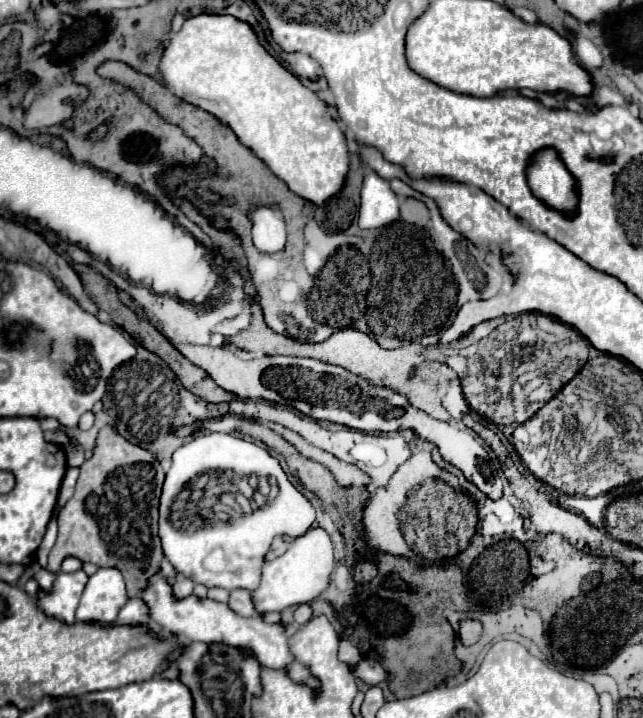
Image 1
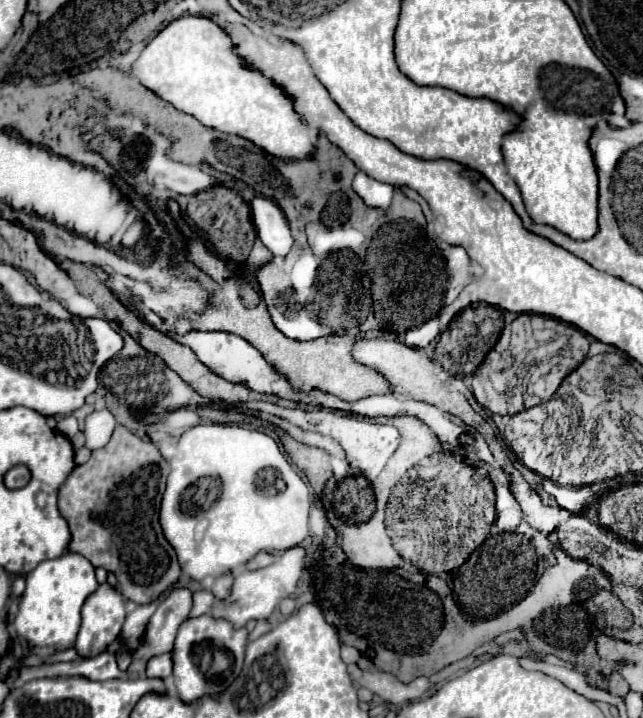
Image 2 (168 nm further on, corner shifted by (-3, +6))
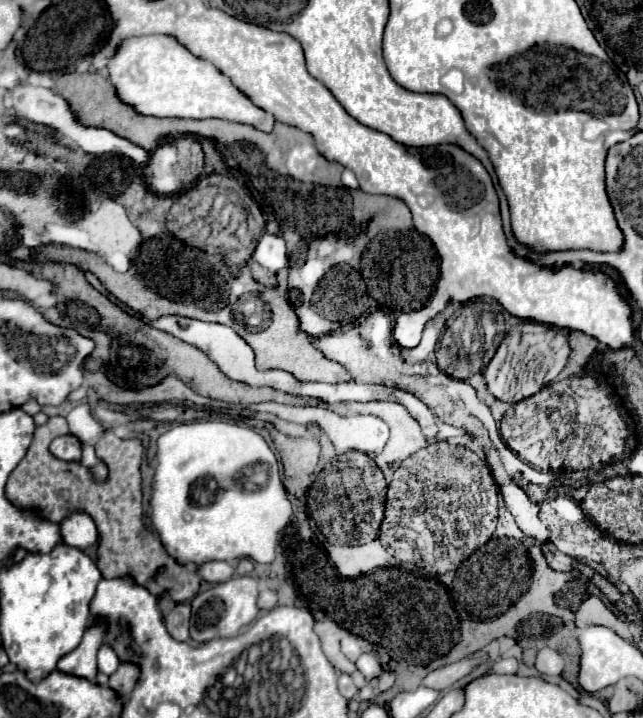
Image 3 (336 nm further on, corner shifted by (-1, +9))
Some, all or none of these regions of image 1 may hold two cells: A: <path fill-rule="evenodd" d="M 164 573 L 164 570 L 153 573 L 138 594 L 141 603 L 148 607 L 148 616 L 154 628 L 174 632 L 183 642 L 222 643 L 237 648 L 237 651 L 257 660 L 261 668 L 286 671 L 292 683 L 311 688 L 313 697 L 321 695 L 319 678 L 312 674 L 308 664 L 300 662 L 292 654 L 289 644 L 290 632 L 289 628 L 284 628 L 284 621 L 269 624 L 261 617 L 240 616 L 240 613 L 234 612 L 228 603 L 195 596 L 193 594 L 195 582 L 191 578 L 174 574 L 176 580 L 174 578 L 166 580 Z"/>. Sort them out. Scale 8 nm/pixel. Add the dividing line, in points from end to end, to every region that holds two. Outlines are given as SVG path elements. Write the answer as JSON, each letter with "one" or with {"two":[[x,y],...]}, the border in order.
{"A":{"two":[[172,580],[172,590],[176,596],[185,596],[192,593]]}}

